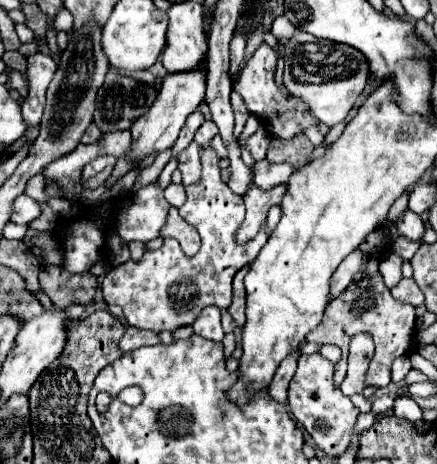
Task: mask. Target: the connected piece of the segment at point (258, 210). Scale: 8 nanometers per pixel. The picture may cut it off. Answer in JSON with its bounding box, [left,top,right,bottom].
[236,184,286,244]

